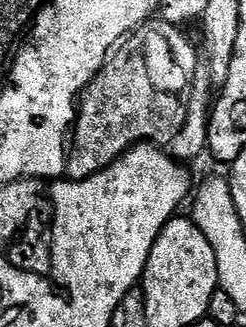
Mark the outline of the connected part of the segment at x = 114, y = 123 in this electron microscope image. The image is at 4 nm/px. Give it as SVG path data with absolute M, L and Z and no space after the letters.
M151 20L144 26L139 26L133 34L129 35L111 53L110 57L106 59L105 64L100 68L100 72L88 85L86 89L82 91L80 95L80 101L78 103L78 109L76 111L76 117L74 119L74 125L72 127L72 141L68 146L68 153L66 156L66 172L65 177L71 182L79 182L84 180L88 176L96 176L96 172L100 172L104 168L108 168L115 160L117 160L121 154L132 149L139 144L169 144L173 142L176 136L180 136L180 128L184 127L186 122L186 116L188 114L188 104L191 98L192 88L195 82L195 76L198 68L200 67L200 54L198 54L193 44L181 34L183 32L177 25L165 22L163 20Z

